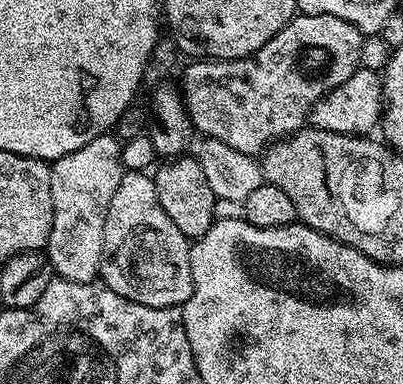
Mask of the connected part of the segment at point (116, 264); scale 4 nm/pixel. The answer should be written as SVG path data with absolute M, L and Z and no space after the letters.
M126 171L122 175L119 187L115 189L115 195L111 197L111 206L107 206L107 222L103 226L100 279L107 286L111 286L111 290L115 290L115 294L123 294L123 298L131 298L131 302L139 302L143 306L155 306L156 308L181 308L193 293L193 275L191 274L191 258L189 257L190 243L190 237L185 236L183 230L179 230L179 226L175 226L175 222L171 222L171 218L167 218L163 206L159 206L159 194L155 194L153 176L148 171Z

